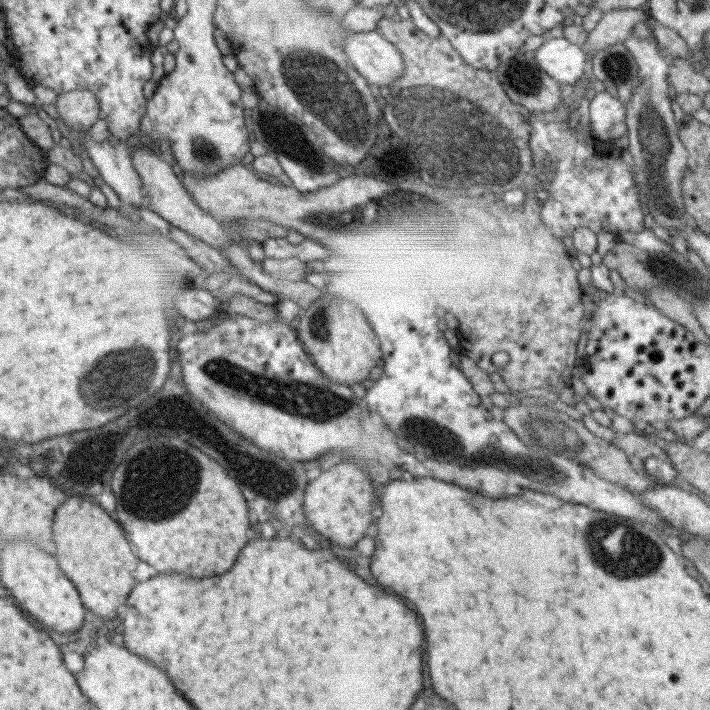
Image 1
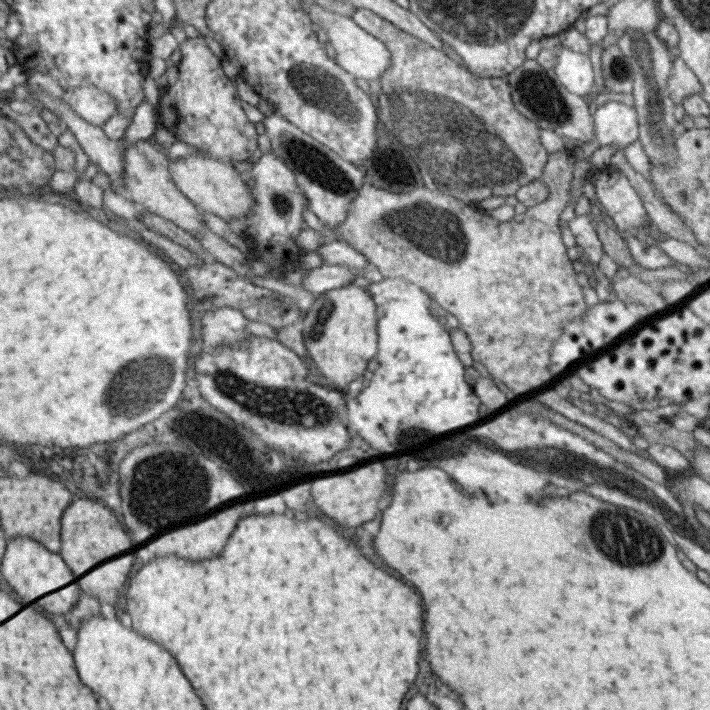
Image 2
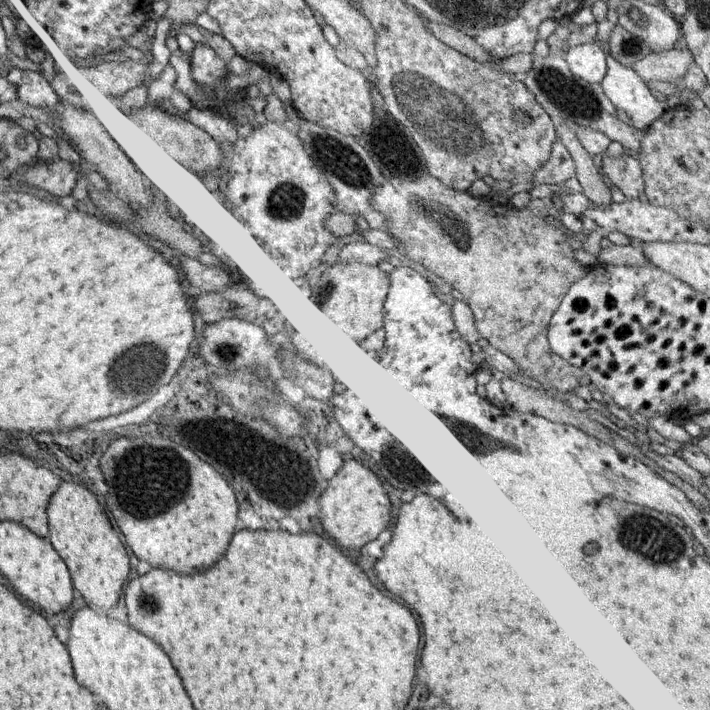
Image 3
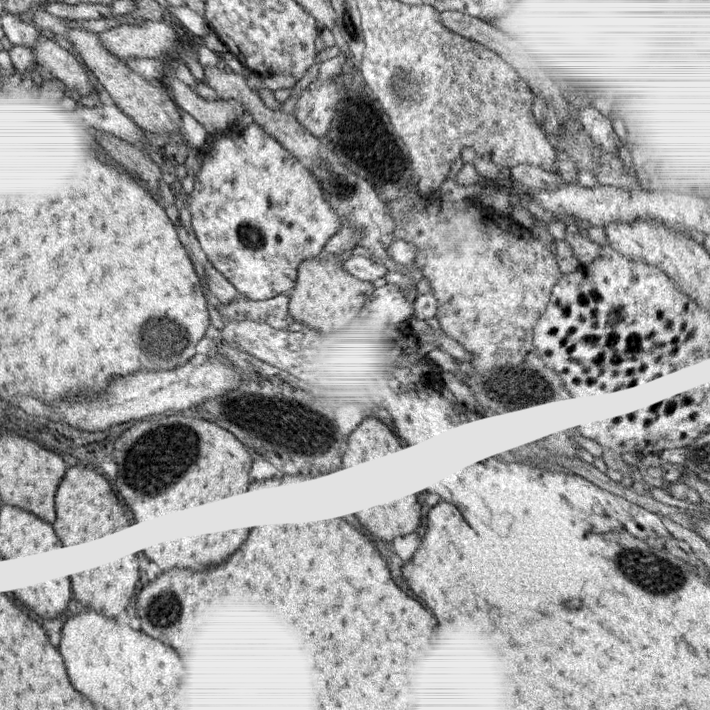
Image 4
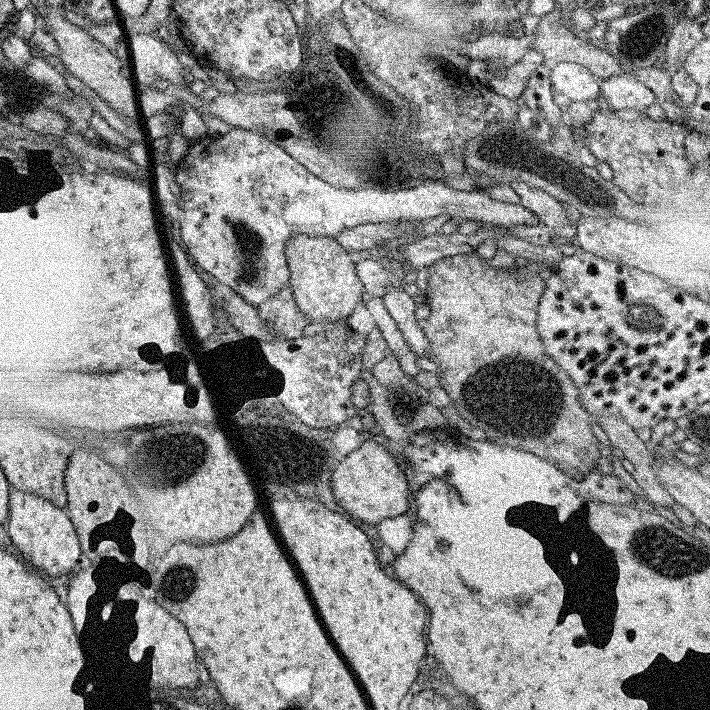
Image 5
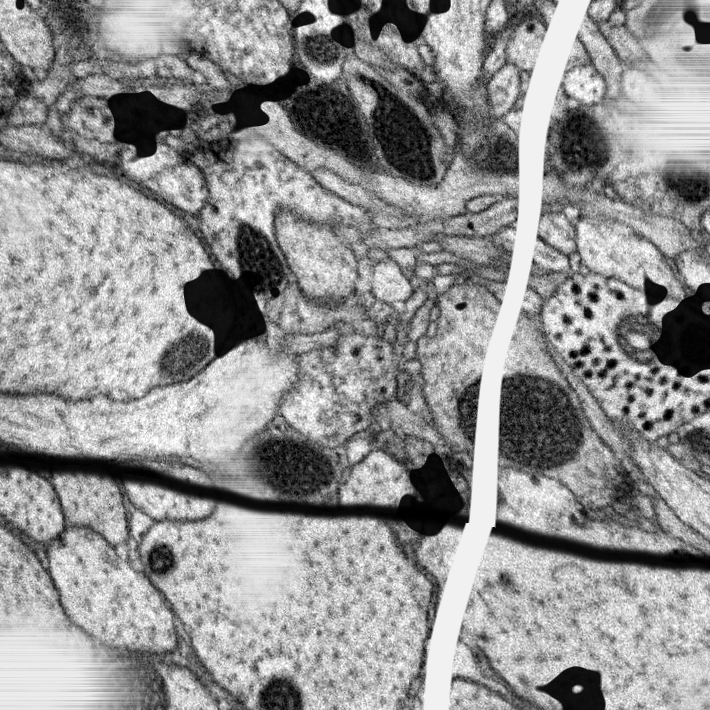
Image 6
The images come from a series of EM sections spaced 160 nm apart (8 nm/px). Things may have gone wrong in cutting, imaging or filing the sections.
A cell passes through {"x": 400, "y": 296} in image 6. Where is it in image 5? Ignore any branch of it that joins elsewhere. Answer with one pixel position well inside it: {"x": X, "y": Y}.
{"x": 377, "y": 280}

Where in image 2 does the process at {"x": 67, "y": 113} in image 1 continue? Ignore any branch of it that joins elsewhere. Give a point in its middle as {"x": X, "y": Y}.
{"x": 92, "y": 104}

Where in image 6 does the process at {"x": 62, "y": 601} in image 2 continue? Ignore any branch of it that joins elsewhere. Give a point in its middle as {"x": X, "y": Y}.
{"x": 29, "y": 502}

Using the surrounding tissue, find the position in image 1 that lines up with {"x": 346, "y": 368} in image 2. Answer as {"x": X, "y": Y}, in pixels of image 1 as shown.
{"x": 341, "y": 358}

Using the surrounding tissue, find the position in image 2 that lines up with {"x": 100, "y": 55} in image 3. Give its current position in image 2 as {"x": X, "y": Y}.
{"x": 98, "y": 64}

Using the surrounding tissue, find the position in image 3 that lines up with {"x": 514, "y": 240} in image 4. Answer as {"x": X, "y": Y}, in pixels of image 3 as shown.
{"x": 527, "y": 244}

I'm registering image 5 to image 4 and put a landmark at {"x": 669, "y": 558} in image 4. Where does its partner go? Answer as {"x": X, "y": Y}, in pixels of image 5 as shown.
{"x": 670, "y": 538}

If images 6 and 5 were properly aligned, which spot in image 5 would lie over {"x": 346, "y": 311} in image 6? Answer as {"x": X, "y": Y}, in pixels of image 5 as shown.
{"x": 346, "y": 309}

